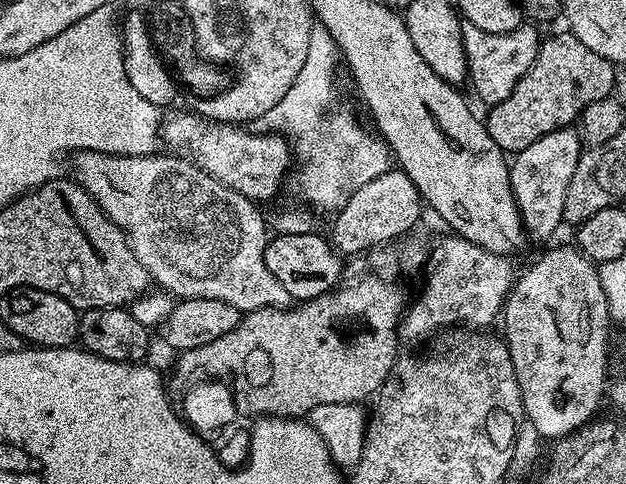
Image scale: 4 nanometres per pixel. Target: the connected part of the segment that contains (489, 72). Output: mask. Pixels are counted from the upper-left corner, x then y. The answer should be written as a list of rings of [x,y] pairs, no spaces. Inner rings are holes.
[[[462,21],[463,48],[469,65],[467,82],[468,85],[473,85],[478,100],[486,102],[486,107],[491,108],[507,100],[507,96],[511,96],[511,88],[515,88],[515,84],[519,84],[527,68],[535,64],[537,49],[541,46],[542,39],[537,38],[532,29],[536,30],[532,25],[522,24],[509,34],[492,34],[475,28],[475,24]]]

